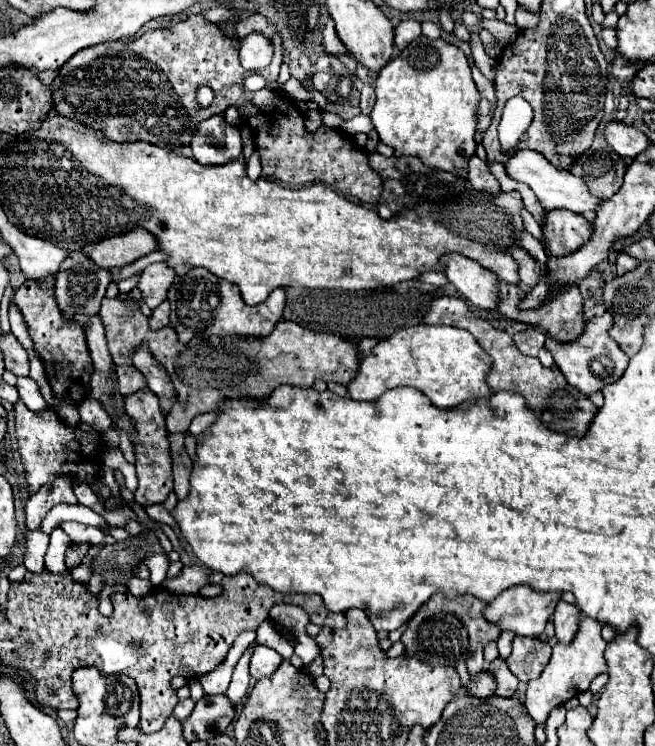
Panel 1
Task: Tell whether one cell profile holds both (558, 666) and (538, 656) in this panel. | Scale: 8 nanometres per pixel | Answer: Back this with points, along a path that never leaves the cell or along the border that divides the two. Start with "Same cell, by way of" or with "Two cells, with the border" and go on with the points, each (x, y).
Two cells, with the border (528, 683), (531, 680), (539, 678), (541, 672), (545, 669), (545, 666), (549, 663), (549, 660), (551, 659), (552, 648)

